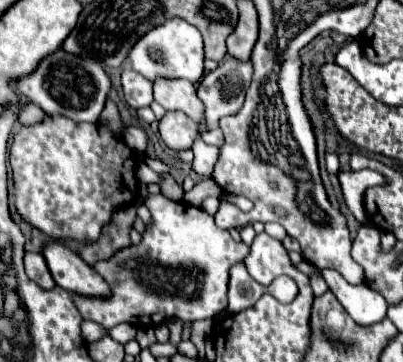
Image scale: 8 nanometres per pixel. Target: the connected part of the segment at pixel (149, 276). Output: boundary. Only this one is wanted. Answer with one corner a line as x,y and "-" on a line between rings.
139,183
139,194
144,198
144,204
152,215
152,225
146,227
142,235
142,243
130,245
118,251
108,261
98,261
94,269
106,279
112,289
112,297
108,299
90,299
74,295
74,303
84,319
100,323
102,327
110,329
118,323
130,323
134,327
156,327
164,319
182,319
184,323
192,323
198,319
212,319
218,311
228,307
228,271
234,263
242,261
248,255
248,247
244,243
236,243
228,231
218,229
214,217
208,215
204,209
192,207
182,201
166,199
161,194
150,195
147,186

